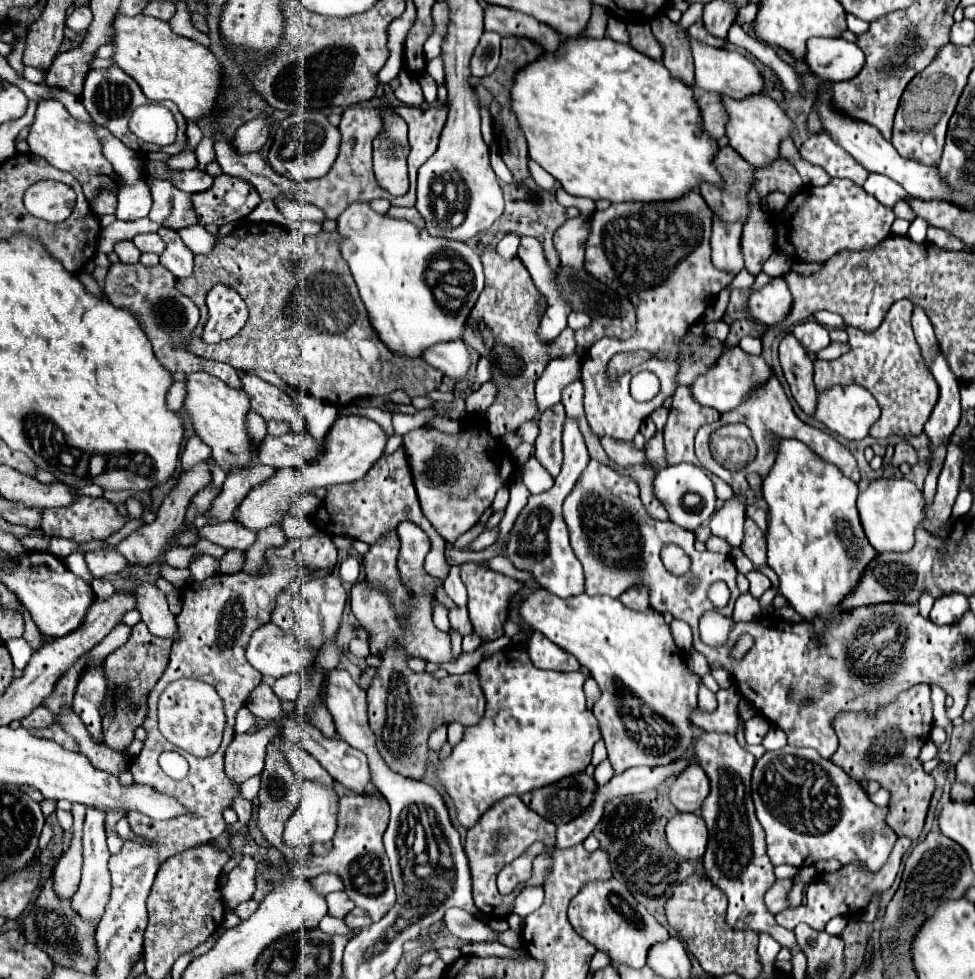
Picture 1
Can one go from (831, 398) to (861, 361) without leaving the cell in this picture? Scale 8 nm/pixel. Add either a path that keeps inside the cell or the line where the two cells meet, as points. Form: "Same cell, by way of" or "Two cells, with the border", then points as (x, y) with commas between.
Two cells, with the border (819, 392), (825, 391), (834, 385), (848, 386), (849, 384), (861, 385), (870, 391), (880, 406), (881, 415), (878, 421), (872, 425), (869, 436)

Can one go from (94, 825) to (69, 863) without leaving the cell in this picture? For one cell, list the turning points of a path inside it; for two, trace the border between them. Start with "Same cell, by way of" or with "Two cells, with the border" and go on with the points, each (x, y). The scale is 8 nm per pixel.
Two cells, with the border (70, 899), (73, 898), (74, 893), (76, 893), (76, 891), (78, 890), (81, 881), (81, 870), (83, 863), (83, 824), (86, 816), (85, 808)

